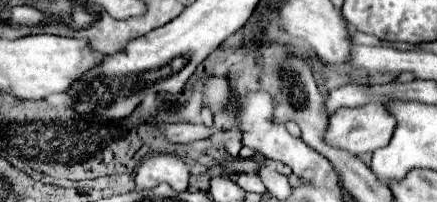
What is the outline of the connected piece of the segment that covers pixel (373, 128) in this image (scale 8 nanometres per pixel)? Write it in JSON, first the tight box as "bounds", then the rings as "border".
{"bounds":[325,103,395,155],"border":[[[367,103],[361,107],[353,107],[353,109],[345,107],[345,109],[335,111],[331,121],[329,121],[329,131],[325,135],[325,141],[333,147],[347,149],[355,155],[373,153],[373,151],[377,151],[389,143],[393,131],[395,131],[395,119],[387,111],[387,107],[383,103]]]}

